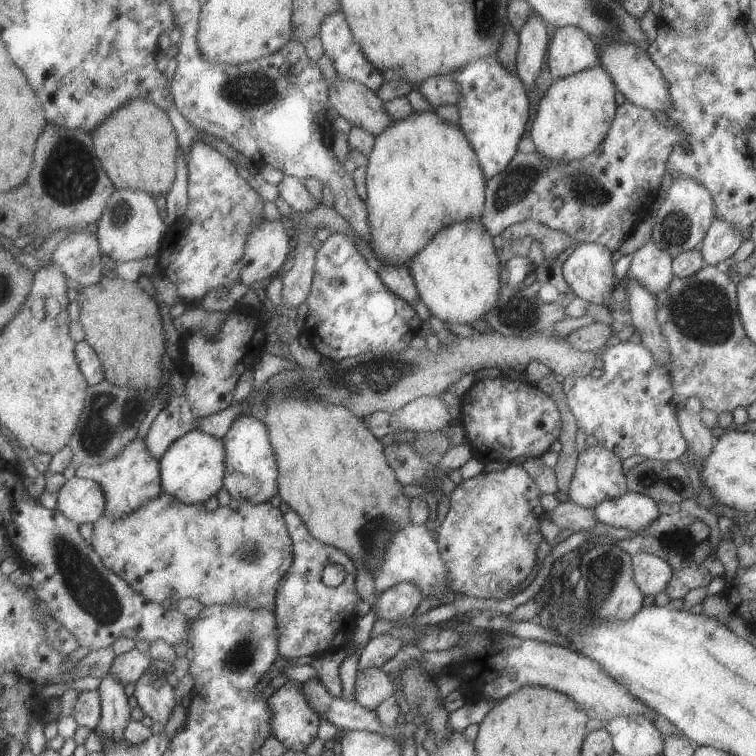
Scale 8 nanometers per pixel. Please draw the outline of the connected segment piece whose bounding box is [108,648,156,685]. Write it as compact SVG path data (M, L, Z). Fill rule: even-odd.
M133 648L120 655L115 655L108 673L119 682L125 685L129 682L134 683L139 677L145 673L147 668L154 663L153 659L148 655L139 652Z

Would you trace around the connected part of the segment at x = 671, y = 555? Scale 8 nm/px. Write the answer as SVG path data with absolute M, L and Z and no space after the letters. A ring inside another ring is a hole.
M686 531L673 532L668 536L660 537L655 537L651 534L645 534L643 536L637 534L632 537L627 537L626 539L617 540L613 542L612 546L621 548L621 550L629 554L629 556L637 553L649 553L653 554L653 556L657 556L657 558L661 558L661 560L665 560L665 562L671 566L671 576L664 590L670 599L679 598L679 600L681 600L690 590L707 587L711 581L712 576L707 572L703 564L695 564L693 562L692 550L693 547L696 546L696 543Z

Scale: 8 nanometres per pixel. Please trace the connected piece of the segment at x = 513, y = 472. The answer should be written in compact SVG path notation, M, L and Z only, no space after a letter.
M510 464L506 466L505 469L501 471L491 471L483 472L477 474L468 479L461 479L461 481L455 485L454 490L449 496L449 508L443 518L439 527L435 530L435 539L438 546L439 554L447 572L445 572L445 580L447 580L447 586L451 588L455 593L460 593L465 596L473 596L473 598L493 598L497 600L505 600L513 596L513 590L517 591L517 587L521 585L525 588L529 584L529 574L532 570L533 564L535 562L536 550L539 543L541 542L542 536L539 532L539 521L545 514L541 508L539 502L539 496L541 495L541 490L539 490L537 484L533 482L533 479L525 472L522 465Z

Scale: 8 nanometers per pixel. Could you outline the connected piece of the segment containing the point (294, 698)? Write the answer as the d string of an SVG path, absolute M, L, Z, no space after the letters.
M287 679L266 701L271 712L269 728L272 736L281 742L286 751L303 752L317 736L319 718L303 698L301 683Z

